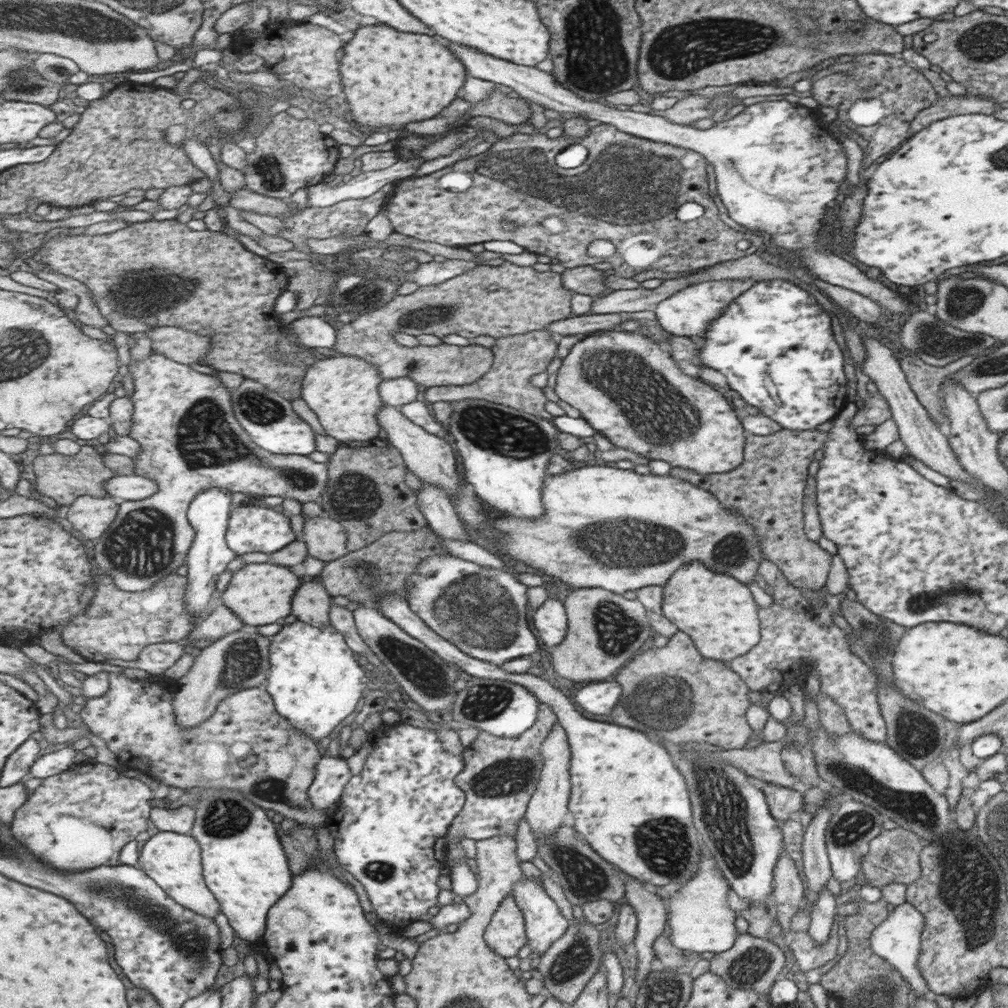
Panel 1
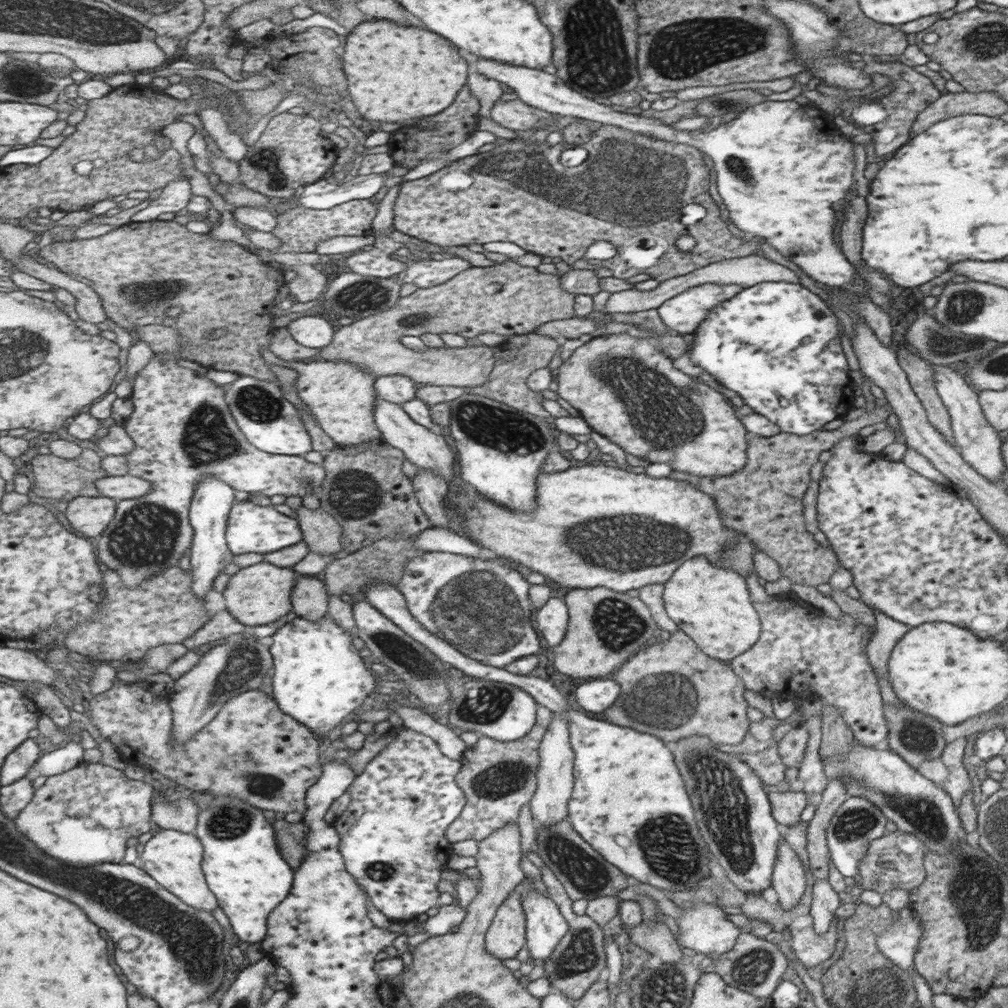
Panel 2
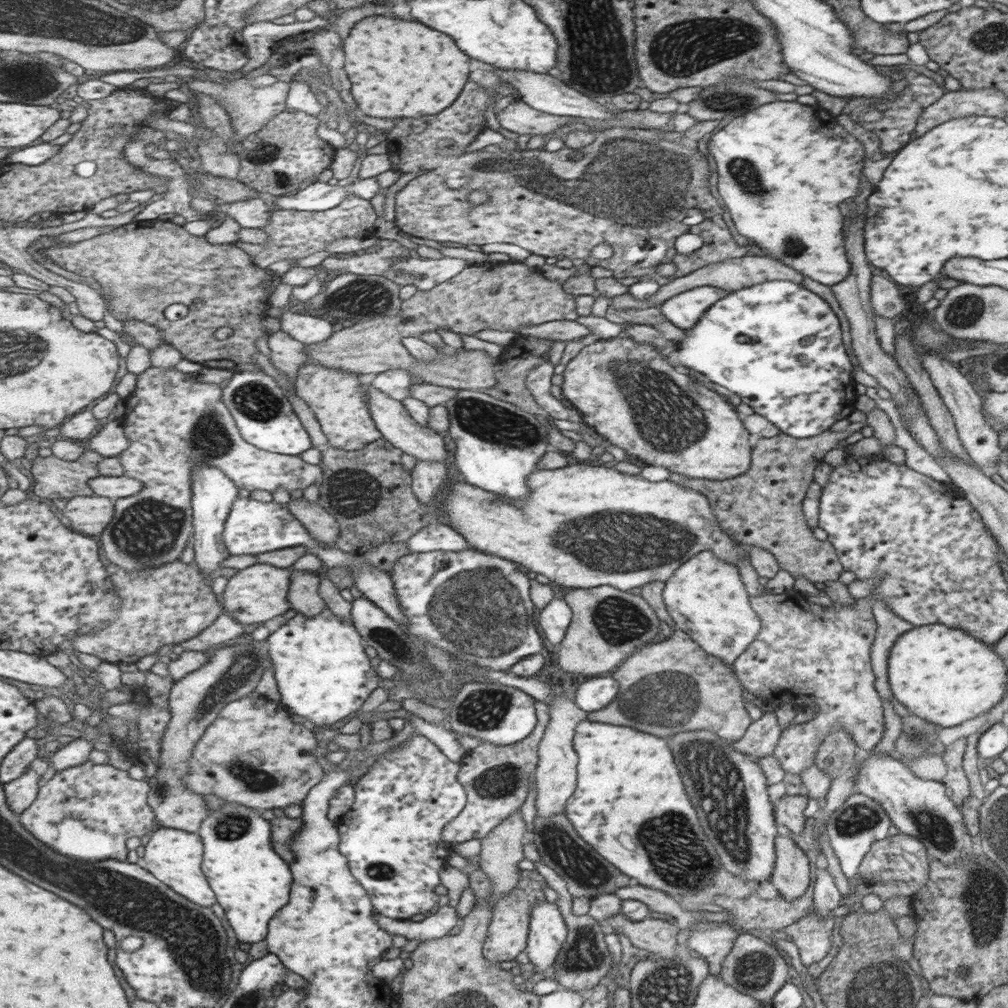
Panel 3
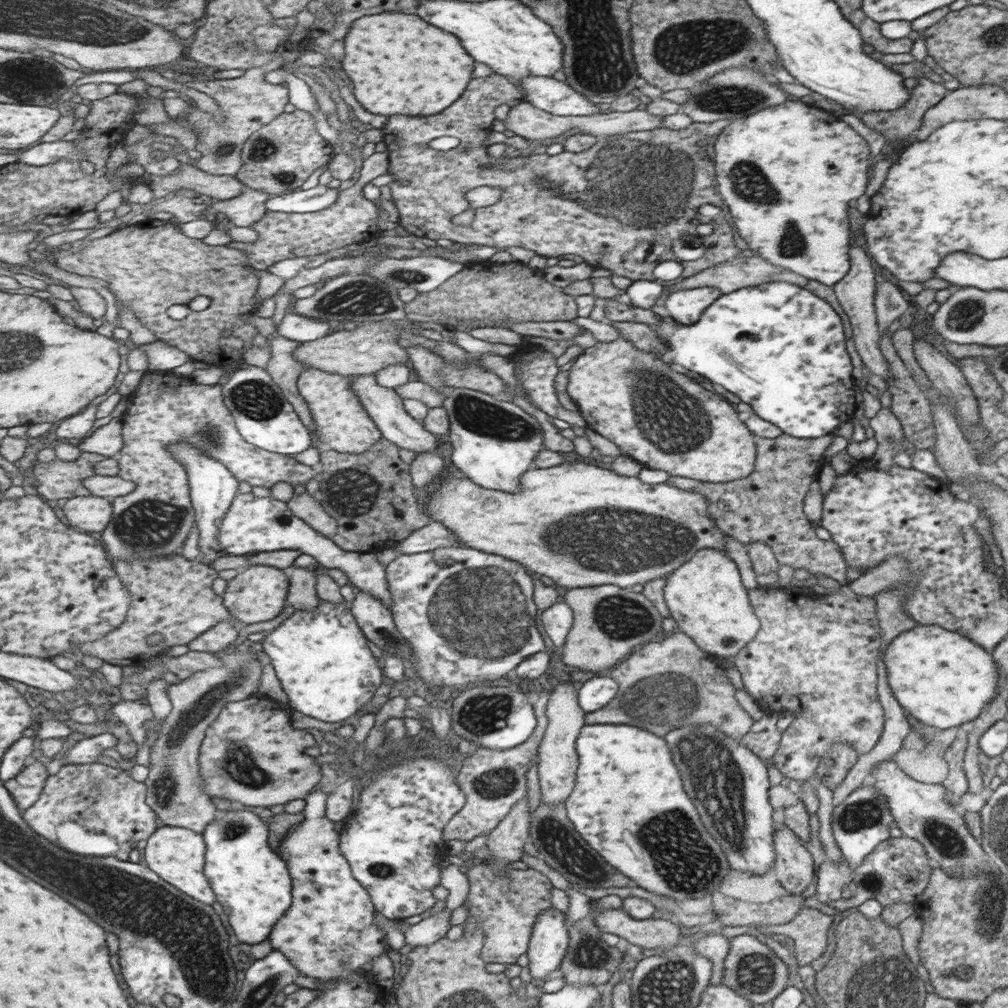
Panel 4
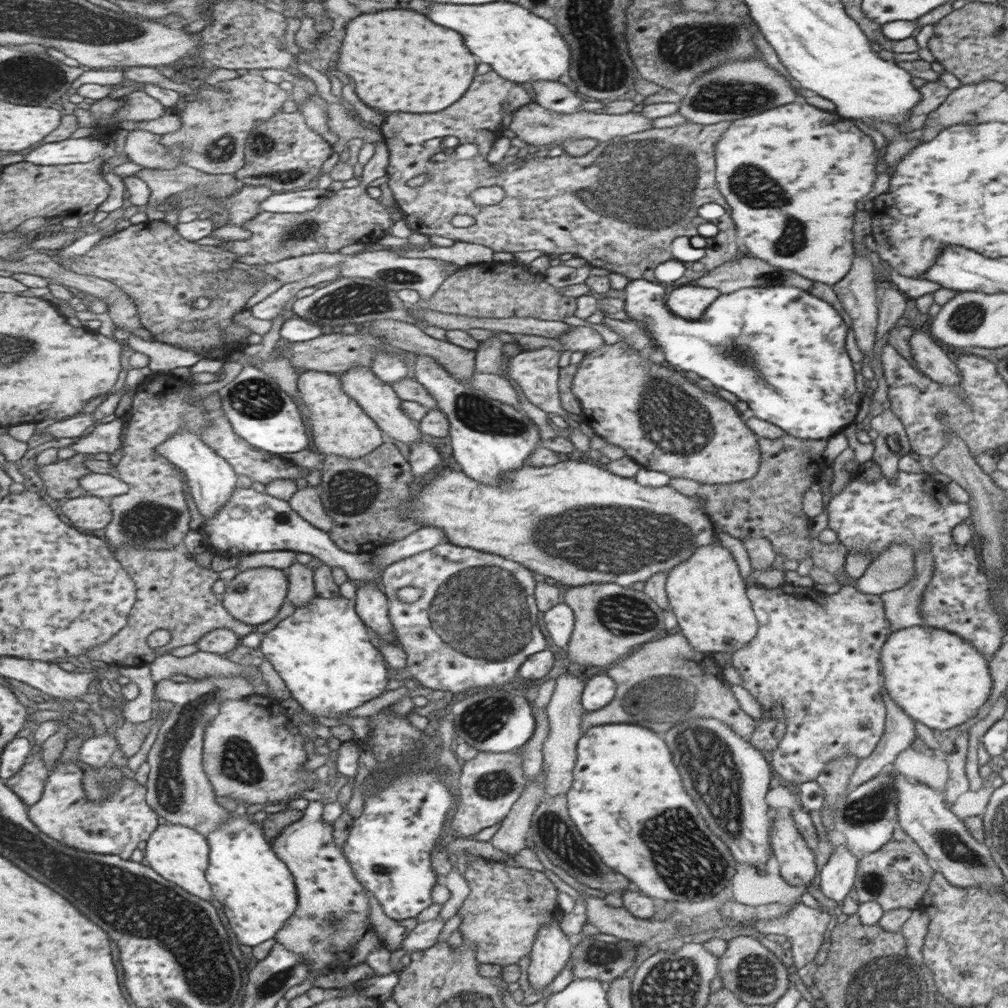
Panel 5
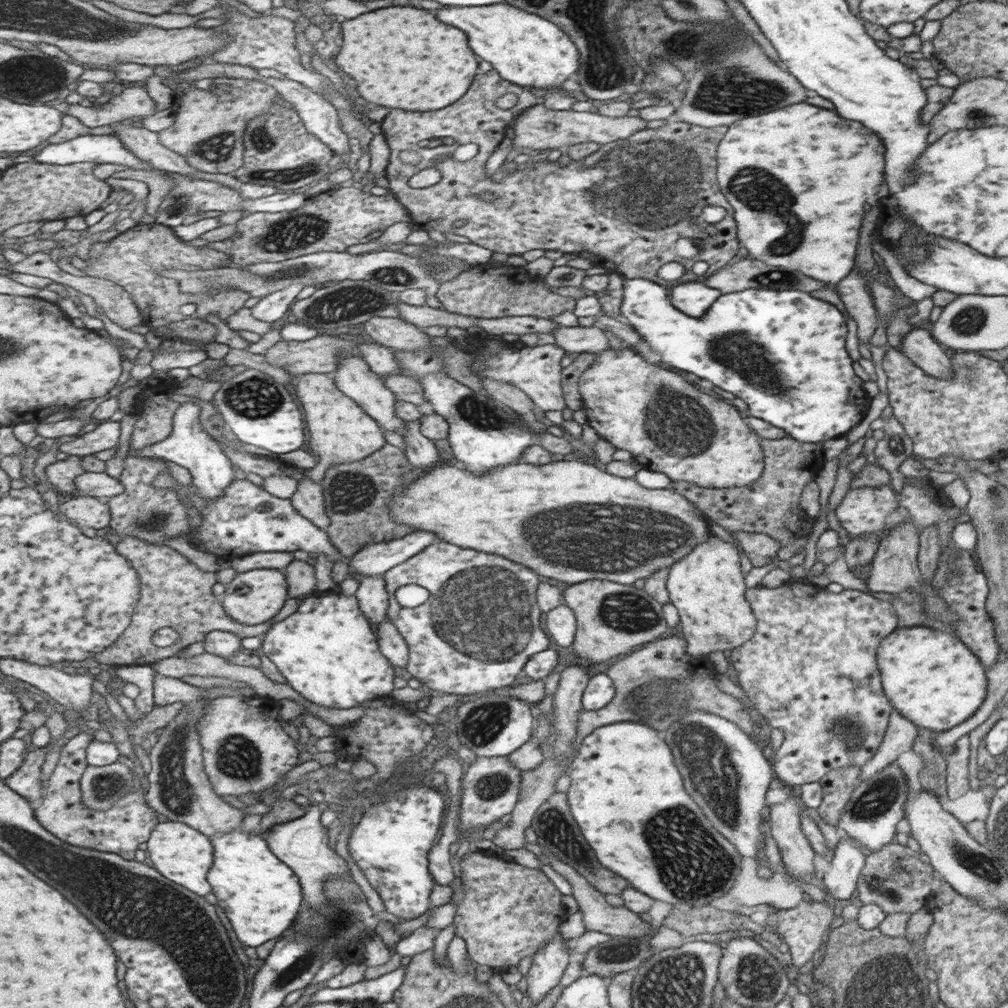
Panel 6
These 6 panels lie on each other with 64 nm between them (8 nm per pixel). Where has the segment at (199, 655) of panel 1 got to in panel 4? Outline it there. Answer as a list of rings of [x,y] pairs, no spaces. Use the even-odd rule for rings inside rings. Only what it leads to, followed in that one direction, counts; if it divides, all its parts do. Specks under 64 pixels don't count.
[[[243,645],[241,647],[232,648],[227,652],[221,652],[221,660],[223,667],[213,667],[206,671],[197,672],[191,677],[180,681],[177,684],[170,684],[166,688],[167,696],[172,704],[172,710],[165,720],[165,726],[157,738],[157,744],[153,748],[153,756],[151,756],[151,776],[149,776],[149,806],[153,806],[157,817],[163,821],[166,826],[177,826],[180,828],[190,829],[201,833],[207,829],[220,815],[215,804],[211,802],[211,794],[203,791],[203,781],[199,774],[199,748],[203,744],[205,732],[207,728],[216,721],[221,711],[229,702],[237,702],[249,698],[251,695],[258,694],[259,680],[263,676],[265,666],[270,664],[272,660],[265,654],[263,647],[255,647]]]

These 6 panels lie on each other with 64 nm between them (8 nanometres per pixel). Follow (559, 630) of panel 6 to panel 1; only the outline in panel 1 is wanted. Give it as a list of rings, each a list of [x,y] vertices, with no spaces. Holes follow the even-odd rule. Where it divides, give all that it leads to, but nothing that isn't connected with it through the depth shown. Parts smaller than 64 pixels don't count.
[[[547,598],[531,615],[537,636],[547,646],[559,645],[567,636],[567,612],[561,598]]]

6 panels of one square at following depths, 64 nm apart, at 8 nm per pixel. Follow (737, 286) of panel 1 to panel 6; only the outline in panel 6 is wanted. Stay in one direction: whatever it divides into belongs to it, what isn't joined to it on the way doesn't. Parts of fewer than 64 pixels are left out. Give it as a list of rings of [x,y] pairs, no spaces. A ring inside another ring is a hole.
[[[699,280],[681,284],[681,286],[675,285],[675,288],[668,292],[668,298],[673,307],[695,319],[700,318],[719,295],[720,292],[717,289],[709,288],[705,286],[705,282]]]

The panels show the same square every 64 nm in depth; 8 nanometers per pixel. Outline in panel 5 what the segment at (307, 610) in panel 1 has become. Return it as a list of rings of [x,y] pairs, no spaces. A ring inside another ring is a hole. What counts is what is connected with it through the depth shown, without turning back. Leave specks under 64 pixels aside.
[[[296,562],[286,572],[290,582],[288,601],[295,608],[311,605],[313,598],[318,596],[314,570]]]

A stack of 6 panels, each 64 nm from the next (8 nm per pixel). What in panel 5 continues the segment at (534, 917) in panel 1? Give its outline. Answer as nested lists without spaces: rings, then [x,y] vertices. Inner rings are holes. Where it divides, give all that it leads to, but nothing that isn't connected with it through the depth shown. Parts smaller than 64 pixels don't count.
[[[558,921],[541,925],[529,951],[527,979],[533,989],[543,990],[567,965],[573,939],[559,929]]]

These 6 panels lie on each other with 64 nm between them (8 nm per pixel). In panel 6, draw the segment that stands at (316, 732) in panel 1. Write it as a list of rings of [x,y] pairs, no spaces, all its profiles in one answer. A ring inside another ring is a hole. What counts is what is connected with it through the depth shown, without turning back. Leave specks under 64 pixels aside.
[[[331,592],[307,597],[294,613],[275,623],[263,637],[261,653],[276,665],[288,684],[317,706],[355,708],[361,702],[377,699],[377,696],[383,697],[383,692],[393,690],[393,668],[379,654],[375,636],[367,624],[364,612],[357,605],[355,594],[346,596],[340,592]]]

